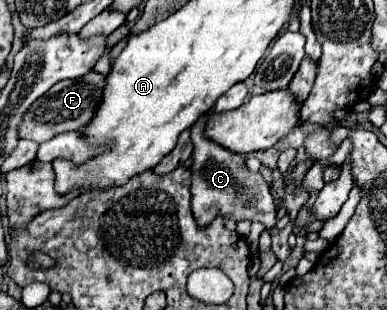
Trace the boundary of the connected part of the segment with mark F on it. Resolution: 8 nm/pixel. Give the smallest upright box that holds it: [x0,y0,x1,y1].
[17,72,105,144]

